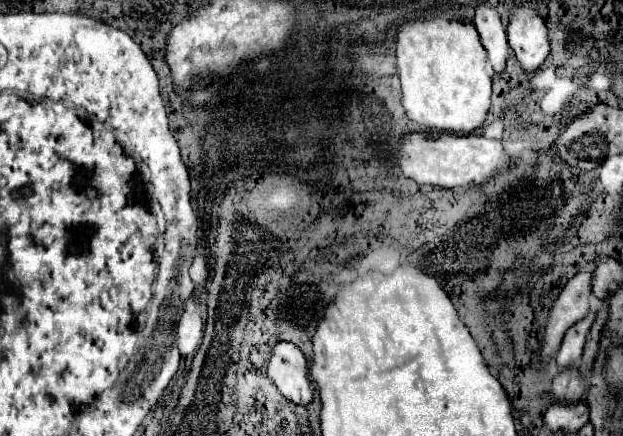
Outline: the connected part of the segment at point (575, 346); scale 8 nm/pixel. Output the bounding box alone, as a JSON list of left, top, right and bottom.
[555,311,595,369]

